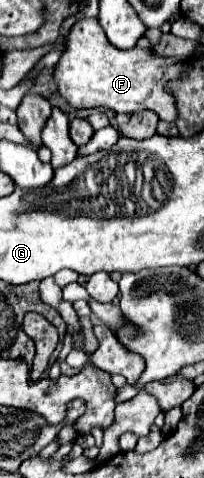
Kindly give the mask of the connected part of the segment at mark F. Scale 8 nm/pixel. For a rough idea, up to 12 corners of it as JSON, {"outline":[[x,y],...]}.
{"outline":[[80,19],[54,67],[76,109],[150,109],[174,121],[164,83],[182,59],[116,49]]}

